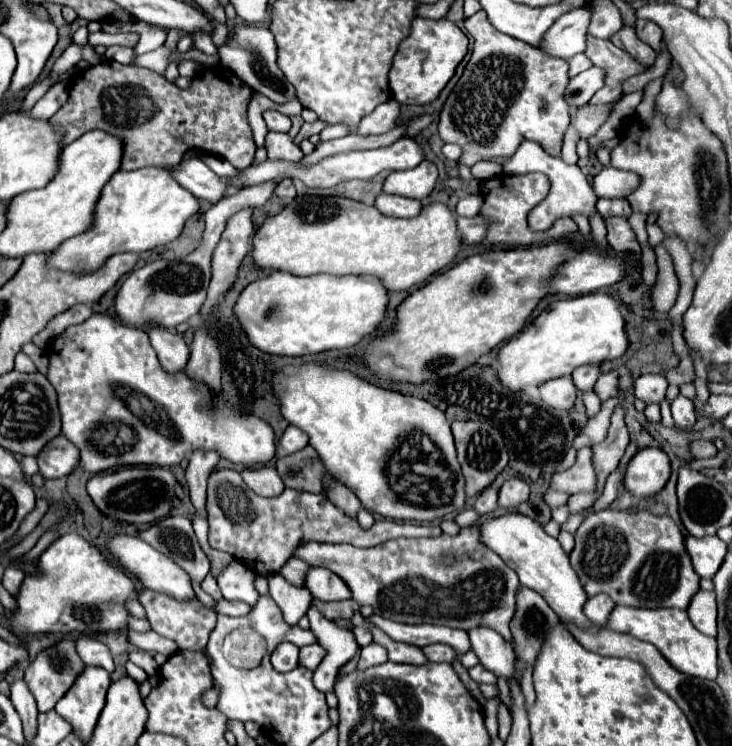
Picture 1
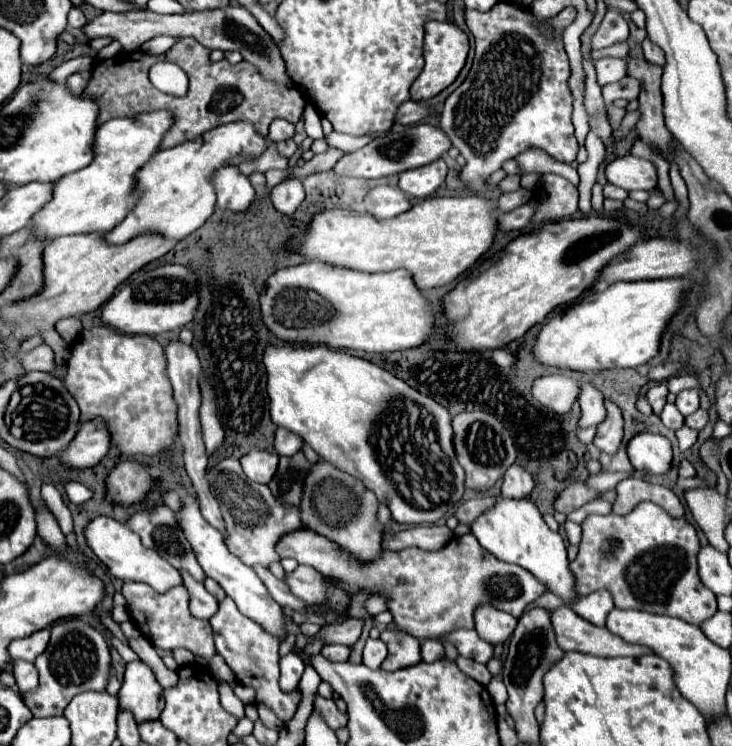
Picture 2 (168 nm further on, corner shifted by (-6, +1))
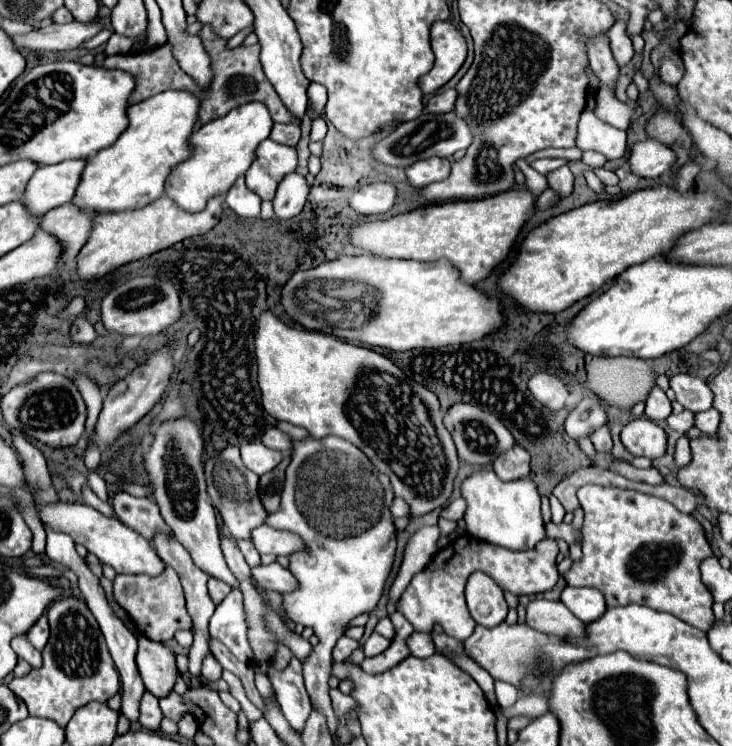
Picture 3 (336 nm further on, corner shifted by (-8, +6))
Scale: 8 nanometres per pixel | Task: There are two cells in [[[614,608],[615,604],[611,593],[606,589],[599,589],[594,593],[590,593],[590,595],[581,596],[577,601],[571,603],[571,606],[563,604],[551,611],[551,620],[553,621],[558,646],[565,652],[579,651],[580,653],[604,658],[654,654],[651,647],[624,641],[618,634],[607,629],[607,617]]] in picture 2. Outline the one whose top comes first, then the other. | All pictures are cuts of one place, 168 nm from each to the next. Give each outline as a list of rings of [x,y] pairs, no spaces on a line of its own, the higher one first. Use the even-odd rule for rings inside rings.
[[[599,589],[590,595],[581,596],[571,603],[571,609],[574,612],[597,627],[606,626],[607,617],[614,608],[614,600],[606,589]]]
[[[566,604],[551,611],[551,620],[553,621],[558,646],[560,646],[565,652],[579,651],[580,653],[604,658],[654,654],[651,647],[645,647],[645,645],[624,641],[624,639],[619,637],[618,634],[610,632],[606,626],[597,627],[597,625],[591,625],[590,621],[585,621],[583,617],[580,617],[580,615],[571,609],[571,606],[566,606]]]

